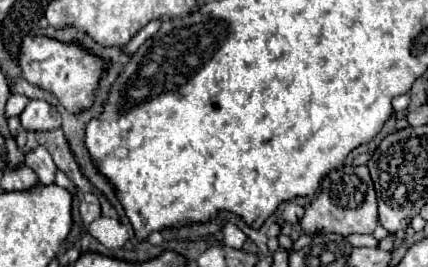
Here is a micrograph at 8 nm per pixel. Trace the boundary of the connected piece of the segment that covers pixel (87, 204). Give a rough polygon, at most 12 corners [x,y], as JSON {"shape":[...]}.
{"shape":[[84,194],[80,218],[90,224],[102,214],[100,200]]}

